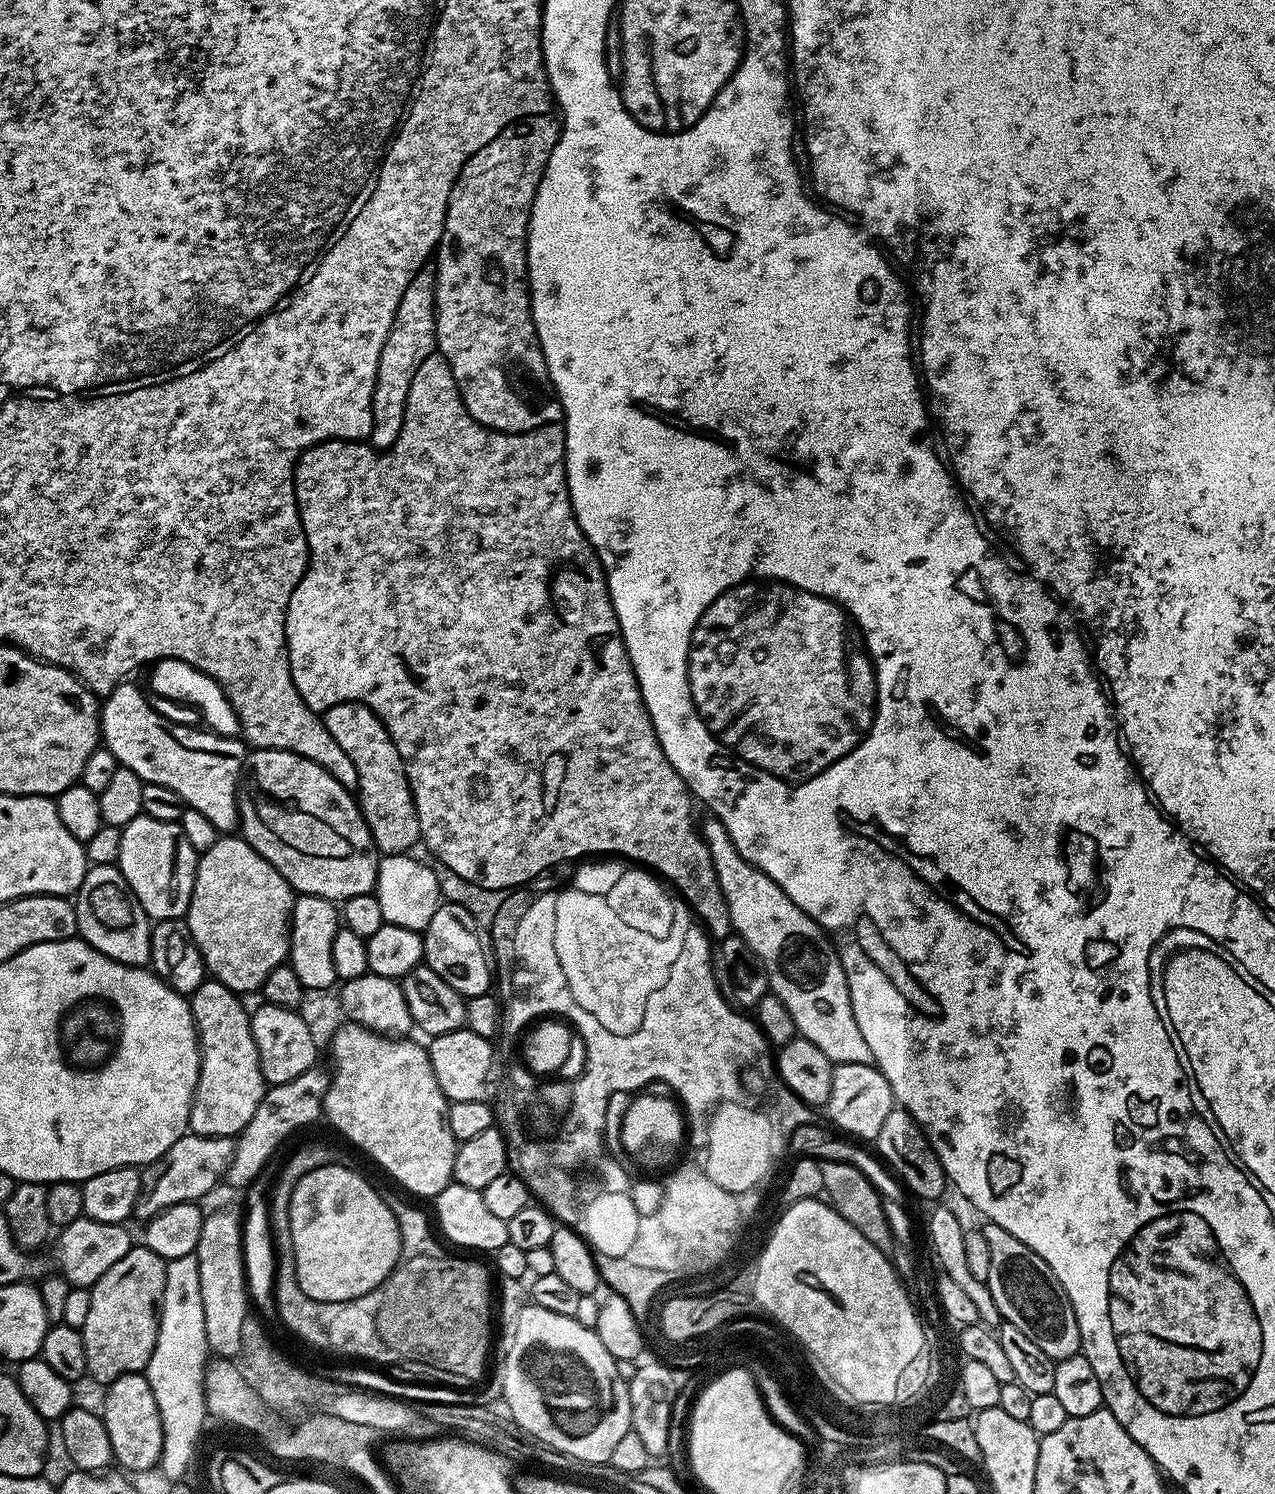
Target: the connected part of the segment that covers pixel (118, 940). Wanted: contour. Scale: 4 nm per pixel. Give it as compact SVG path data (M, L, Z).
M116 864L91 865L84 875L82 886L74 893L74 903L79 939L106 954L106 958L135 968L151 961L152 924Z

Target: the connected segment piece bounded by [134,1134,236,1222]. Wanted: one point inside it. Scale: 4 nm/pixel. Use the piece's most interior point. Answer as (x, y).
(191, 1167)

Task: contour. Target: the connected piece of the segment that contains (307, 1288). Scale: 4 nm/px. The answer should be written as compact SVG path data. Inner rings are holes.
M339 1162L327 1164L318 1170L310 1170L310 1174L303 1176L298 1182L298 1186L294 1186L294 1194L290 1198L290 1234L294 1242L294 1262L296 1263L298 1286L302 1290L302 1294L306 1294L318 1302L346 1302L374 1290L392 1273L400 1257L400 1227L396 1216L384 1201L383 1195L380 1192L376 1193L375 1186L366 1177L359 1176L354 1169L347 1168L346 1165L339 1164Z

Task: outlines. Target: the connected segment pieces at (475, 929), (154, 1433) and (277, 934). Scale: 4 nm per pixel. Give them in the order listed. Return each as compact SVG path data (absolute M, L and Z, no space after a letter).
M444 902L435 910L429 925L422 931L423 963L434 970L434 974L438 974L442 982L450 982L450 986L454 986L454 990L458 990L458 994L465 998L487 996L494 984L494 968L490 963L485 941L484 944L480 941L480 928L481 925L471 912L461 905Z
M131 1372L107 1385L102 1419L106 1434L110 1434L110 1446L115 1463L128 1468L129 1473L156 1468L164 1449L162 1418L158 1414L158 1402L154 1402L154 1390L150 1390L147 1375Z
M221 835L210 850L199 853L186 919L211 979L222 982L237 994L259 993L270 970L287 961L293 899L294 893L286 878L282 878L282 874L278 874L278 870L274 870L258 850L251 848L243 835Z

